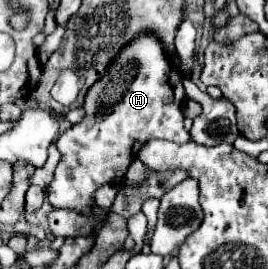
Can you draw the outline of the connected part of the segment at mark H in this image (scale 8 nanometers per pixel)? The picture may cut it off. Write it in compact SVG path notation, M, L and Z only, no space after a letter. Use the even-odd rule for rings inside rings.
M143 32L117 54L107 72L85 94L85 116L57 140L61 160L53 182L47 186L47 200L53 208L89 214L95 206L95 192L109 182L121 182L139 150L149 140L189 142L183 126L183 74L167 58L161 38ZM125 74L125 76L121 76Z

